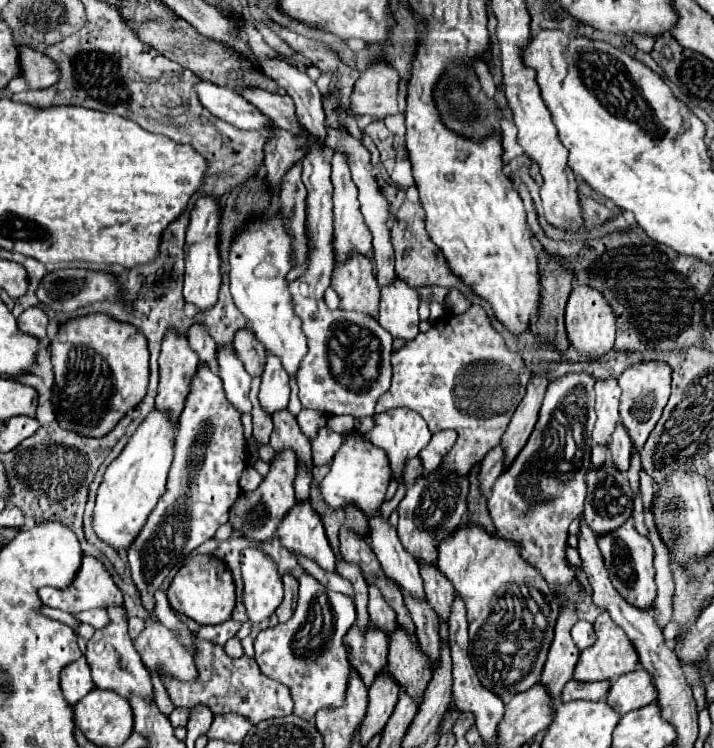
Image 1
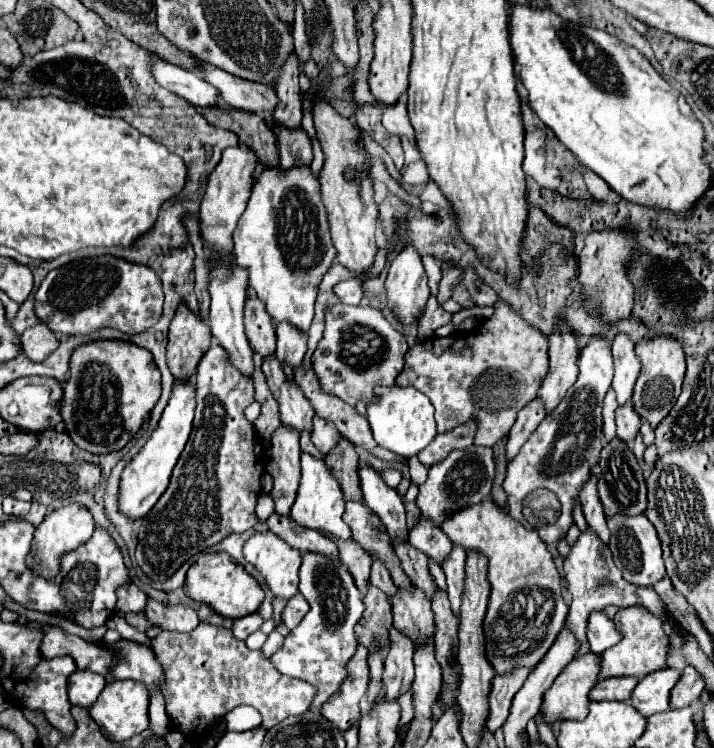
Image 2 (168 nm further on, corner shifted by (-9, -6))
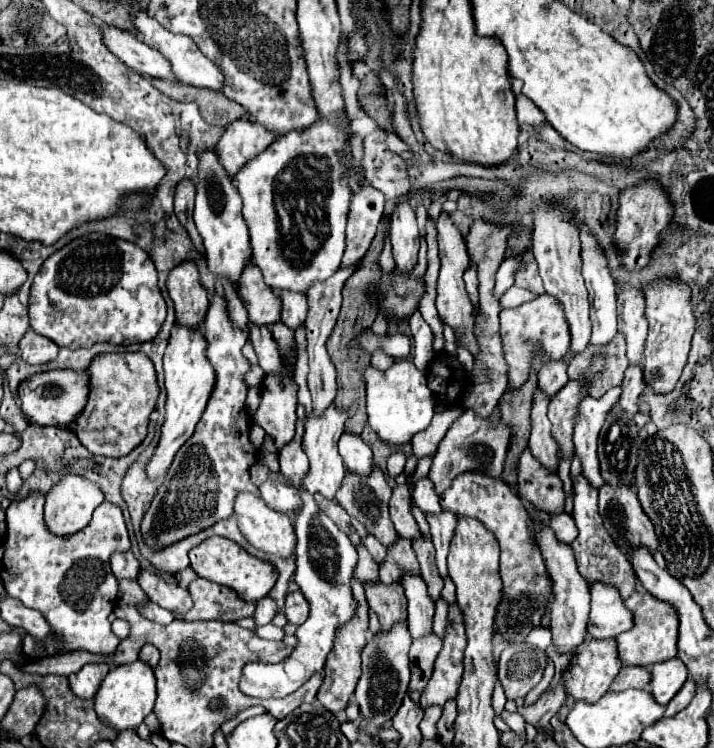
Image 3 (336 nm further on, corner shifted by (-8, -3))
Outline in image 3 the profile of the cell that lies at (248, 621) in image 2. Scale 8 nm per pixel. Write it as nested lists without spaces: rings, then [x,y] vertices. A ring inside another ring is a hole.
[[[264,597],[262,601],[258,601],[258,607],[256,607],[256,623],[268,625],[276,617],[276,613],[278,613],[276,601],[272,597]]]

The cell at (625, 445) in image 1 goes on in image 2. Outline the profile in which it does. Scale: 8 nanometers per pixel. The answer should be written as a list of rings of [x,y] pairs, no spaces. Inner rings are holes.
[[[631,402],[625,404],[623,408],[617,408],[615,422],[617,422],[617,436],[619,436],[619,440],[627,440],[627,444],[629,444],[639,434],[641,418],[639,418],[639,414],[635,414]]]

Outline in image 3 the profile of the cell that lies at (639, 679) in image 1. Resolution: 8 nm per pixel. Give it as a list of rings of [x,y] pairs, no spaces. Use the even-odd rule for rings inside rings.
[[[674,657],[666,663],[658,663],[652,667],[652,681],[650,681],[650,693],[660,705],[666,705],[686,683],[688,669],[686,665]]]

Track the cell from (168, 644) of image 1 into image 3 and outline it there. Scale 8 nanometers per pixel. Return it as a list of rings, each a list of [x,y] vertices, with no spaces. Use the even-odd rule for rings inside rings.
[[[140,567],[138,583],[146,591],[148,599],[158,603],[164,609],[186,613],[192,607],[192,599],[188,595],[188,591],[184,587],[180,587],[176,581],[166,581]]]

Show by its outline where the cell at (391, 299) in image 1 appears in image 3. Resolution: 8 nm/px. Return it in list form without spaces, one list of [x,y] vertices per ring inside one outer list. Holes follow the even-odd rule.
[[[400,201],[390,219],[392,225],[392,251],[400,271],[412,271],[418,257],[418,225],[416,213],[408,201]]]

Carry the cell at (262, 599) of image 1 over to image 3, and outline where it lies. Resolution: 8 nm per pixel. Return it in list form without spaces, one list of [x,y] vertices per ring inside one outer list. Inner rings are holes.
[[[238,493],[234,517],[242,535],[260,551],[290,557],[294,553],[296,535],[292,521],[282,511],[268,507],[260,495]]]

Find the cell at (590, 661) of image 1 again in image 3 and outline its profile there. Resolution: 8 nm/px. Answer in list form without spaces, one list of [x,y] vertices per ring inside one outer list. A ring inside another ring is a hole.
[[[640,583],[636,587],[636,591],[626,599],[626,607],[634,613],[634,627],[616,637],[622,663],[652,667],[656,663],[676,657],[676,653],[678,653],[678,647],[676,647],[676,643],[678,643],[678,611],[670,603],[658,601],[654,595],[644,593]]]

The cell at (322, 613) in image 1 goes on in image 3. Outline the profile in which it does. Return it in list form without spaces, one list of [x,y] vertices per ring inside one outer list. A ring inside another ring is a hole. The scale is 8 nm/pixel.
[[[305,323],[295,331],[294,337],[297,343],[297,361],[294,371],[294,380],[298,384],[297,400],[305,407],[306,413],[305,419],[296,422],[294,439],[280,451],[280,473],[298,491],[298,495],[302,499],[300,507],[296,509],[296,517],[294,517],[294,531],[296,531],[294,581],[298,583],[298,587],[302,589],[302,593],[306,595],[306,599],[310,603],[310,617],[306,623],[302,623],[298,627],[298,631],[296,631],[298,645],[294,647],[290,657],[286,657],[284,661],[276,664],[250,662],[244,665],[242,681],[240,681],[242,693],[246,693],[248,697],[256,697],[256,699],[270,699],[270,697],[282,699],[282,697],[294,693],[296,689],[300,689],[300,685],[304,685],[312,677],[312,673],[322,671],[324,663],[326,663],[326,655],[330,653],[330,649],[334,645],[336,627],[346,623],[354,615],[354,609],[356,609],[356,603],[354,603],[354,597],[350,591],[350,577],[352,577],[354,565],[358,561],[356,549],[350,543],[348,535],[342,533],[338,529],[338,525],[324,511],[318,509],[314,495],[306,493],[306,489],[302,489],[302,481],[308,473],[308,457],[302,451],[300,443],[302,443],[306,421],[313,410],[307,383],[309,365]]]

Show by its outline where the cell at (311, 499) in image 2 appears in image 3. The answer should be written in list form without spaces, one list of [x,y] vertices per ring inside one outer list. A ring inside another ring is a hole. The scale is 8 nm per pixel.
[[[334,403],[328,405],[328,409],[322,413],[322,415],[314,415],[310,413],[308,421],[306,421],[306,431],[304,431],[304,441],[302,441],[302,447],[310,459],[310,473],[308,477],[304,479],[304,487],[310,491],[310,493],[322,493],[324,497],[332,499],[344,479],[344,473],[346,473],[346,467],[344,467],[344,461],[338,453],[338,437],[342,435],[344,431],[344,423],[348,419],[348,409],[338,409]]]

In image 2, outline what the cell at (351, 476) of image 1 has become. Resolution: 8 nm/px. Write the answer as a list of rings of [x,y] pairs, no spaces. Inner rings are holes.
[[[385,468],[379,472],[383,482],[389,486],[389,488],[397,488],[397,484],[401,482],[401,472],[399,470],[393,470],[393,468]]]

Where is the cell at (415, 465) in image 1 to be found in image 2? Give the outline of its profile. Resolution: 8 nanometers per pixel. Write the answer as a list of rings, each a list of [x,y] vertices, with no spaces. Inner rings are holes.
[[[299,366],[299,368],[295,370],[295,382],[299,384],[299,388],[303,390],[303,394],[305,394],[307,400],[311,402],[313,410],[317,412],[317,416],[323,416],[323,420],[331,420],[331,422],[335,424],[335,428],[339,430],[339,434],[341,434],[341,436],[347,436],[347,440],[351,440],[351,444],[355,444],[357,448],[363,448],[363,450],[371,452],[373,456],[377,456],[377,458],[381,458],[381,460],[385,460],[385,462],[407,462],[407,458],[395,456],[395,452],[385,450],[385,448],[379,448],[379,446],[375,444],[375,440],[373,440],[373,436],[371,436],[371,428],[369,428],[369,424],[367,424],[367,418],[359,416],[353,406],[341,402],[339,398],[335,398],[335,396],[331,396],[331,394],[321,392],[319,382],[317,382],[317,378],[315,378],[315,372],[313,372],[311,368],[305,370],[305,368]]]

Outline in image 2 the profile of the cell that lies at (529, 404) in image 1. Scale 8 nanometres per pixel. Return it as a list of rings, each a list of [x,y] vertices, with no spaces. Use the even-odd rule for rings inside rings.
[[[557,320],[559,328],[549,336],[549,372],[537,392],[545,412],[551,414],[563,400],[565,392],[577,380],[577,338],[571,334],[565,320]]]

